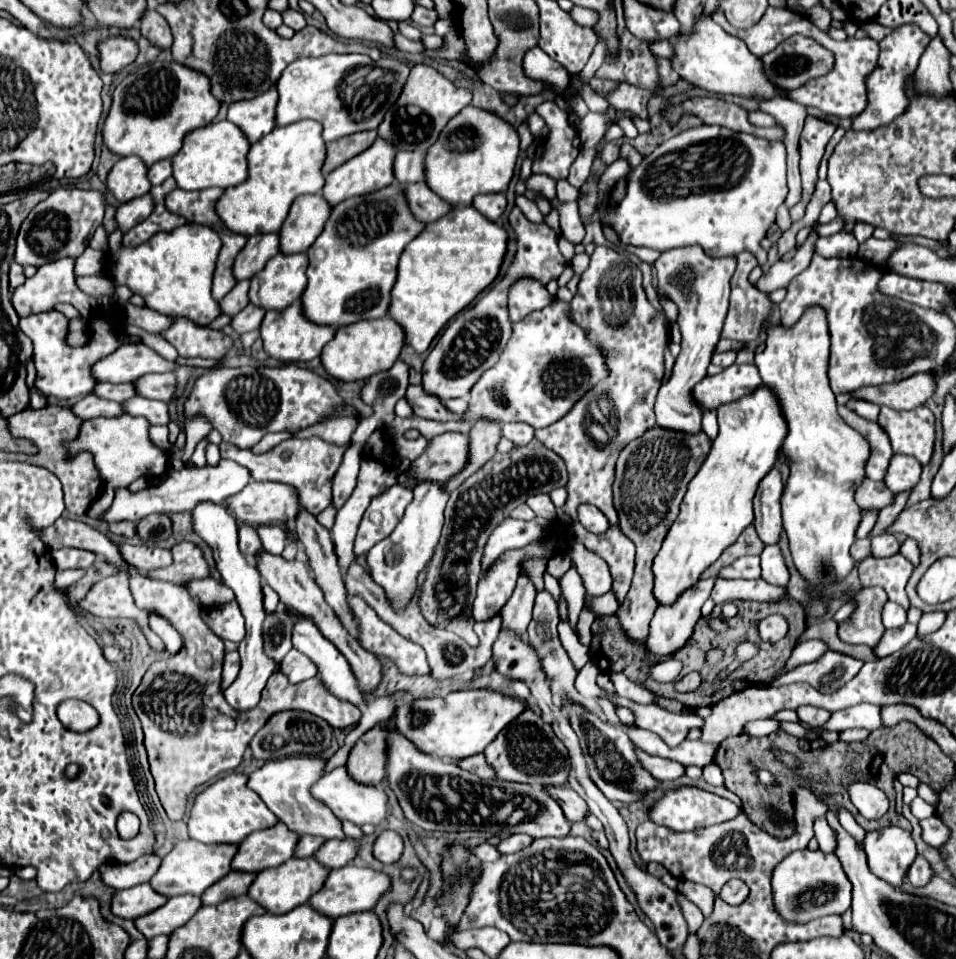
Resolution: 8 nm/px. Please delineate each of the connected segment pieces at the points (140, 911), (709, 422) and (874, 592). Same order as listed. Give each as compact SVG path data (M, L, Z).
M150 884L132 886L126 890L120 890L112 898L112 912L120 918L140 918L144 914L154 912L156 908L164 906L168 898L164 894L158 894Z
M704 410L704 422L702 422L704 432L708 434L710 442L716 438L718 434L718 422L716 422L716 412L714 410Z
M862 588L854 600L858 602L858 608L846 622L840 624L838 636L846 644L868 644L872 648L884 634L880 606L884 606L888 596L880 588Z

